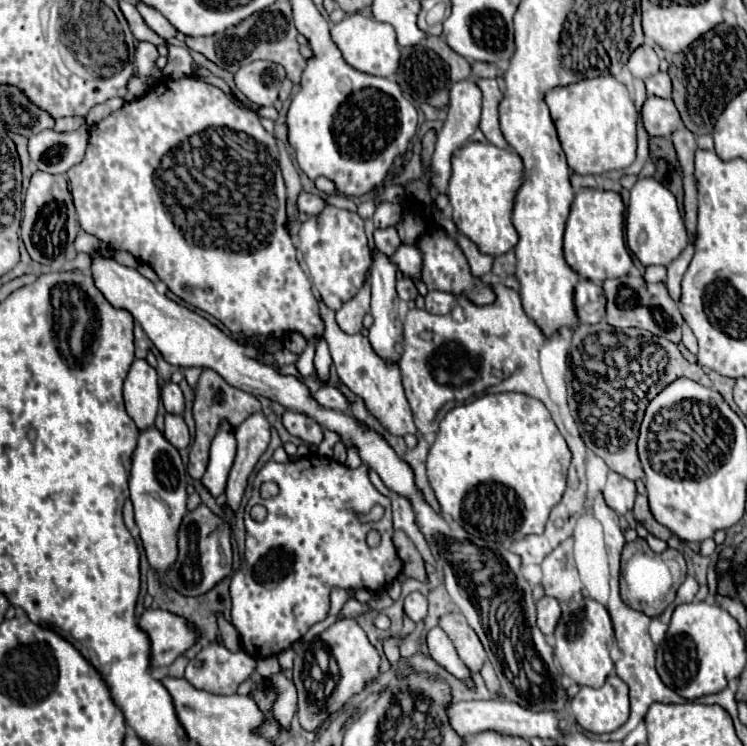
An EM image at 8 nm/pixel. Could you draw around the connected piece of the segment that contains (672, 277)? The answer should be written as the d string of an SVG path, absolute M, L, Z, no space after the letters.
M687 245L683 249L683 253L667 267L667 281L665 281L665 285L669 289L669 295L675 301L681 299L681 279L683 279L685 271L687 271L687 267L691 263L691 257L693 257L693 245Z

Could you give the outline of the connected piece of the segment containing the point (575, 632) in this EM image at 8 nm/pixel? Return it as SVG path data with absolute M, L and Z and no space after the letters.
M595 599L569 601L563 605L563 615L555 629L555 659L559 661L563 673L579 685L601 687L609 673L613 671L613 661L609 657L613 645L613 623L609 611Z

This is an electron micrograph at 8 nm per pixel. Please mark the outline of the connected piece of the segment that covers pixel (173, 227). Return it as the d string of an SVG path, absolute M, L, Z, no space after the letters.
M183 77L183 79L163 79L155 87L147 91L147 95L125 103L119 111L111 113L107 119L91 127L89 145L85 157L79 165L67 171L71 183L71 195L75 193L75 209L79 215L81 227L95 235L101 245L109 251L129 251L137 261L147 263L159 279L175 293L179 299L195 305L201 311L207 311L217 321L221 321L233 335L243 335L243 341L251 349L259 349L267 339L283 339L289 333L297 331L307 341L319 341L325 335L325 323L319 315L319 301L313 295L311 281L301 269L295 245L291 243L287 231L287 213L285 213L285 183L283 175L277 167L277 143L271 133L261 127L261 121L255 113L239 109L221 89L199 81L197 77Z

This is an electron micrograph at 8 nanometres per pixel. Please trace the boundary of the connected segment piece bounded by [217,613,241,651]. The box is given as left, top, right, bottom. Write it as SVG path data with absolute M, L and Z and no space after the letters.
M217 613L217 625L219 625L219 633L221 633L221 639L223 639L223 645L231 651L239 651L241 649L241 643L239 643L239 635L235 631L235 627L225 621L225 617L221 613Z

